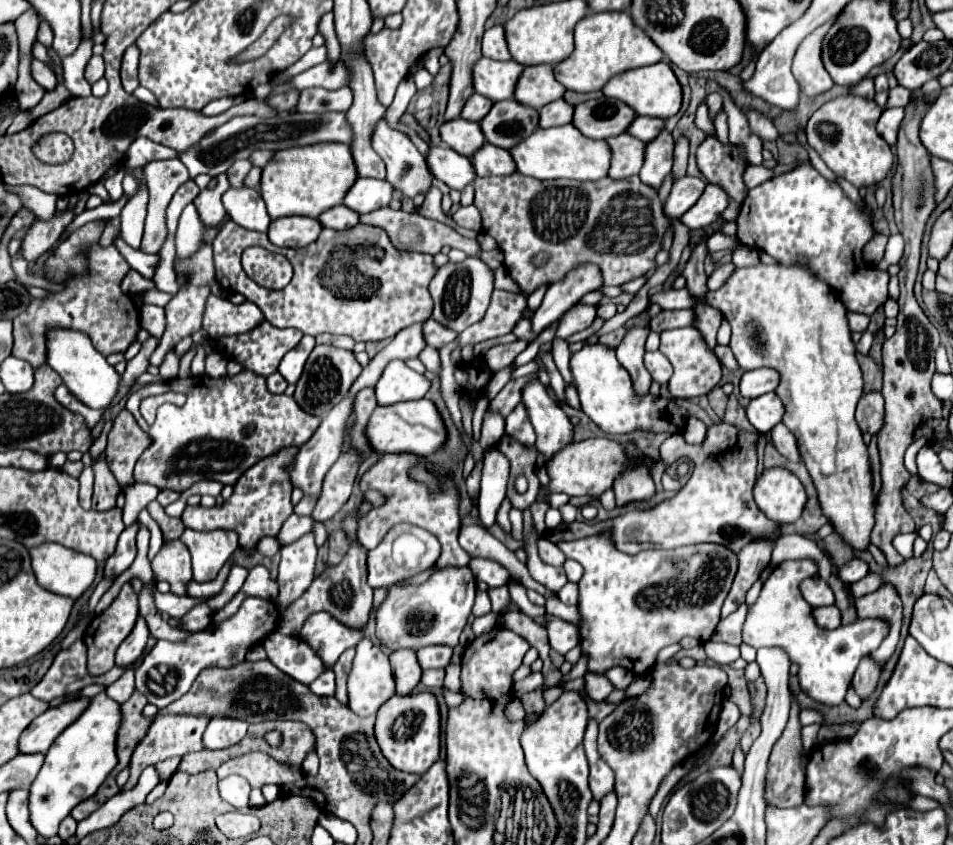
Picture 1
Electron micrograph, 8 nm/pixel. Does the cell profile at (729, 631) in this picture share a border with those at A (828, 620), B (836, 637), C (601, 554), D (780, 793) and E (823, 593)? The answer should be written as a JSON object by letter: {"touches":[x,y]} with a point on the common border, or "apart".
{"A":"apart","B":{"touches":[743,624]},"C":{"touches":[714,630]},"D":"apart","E":"apart"}

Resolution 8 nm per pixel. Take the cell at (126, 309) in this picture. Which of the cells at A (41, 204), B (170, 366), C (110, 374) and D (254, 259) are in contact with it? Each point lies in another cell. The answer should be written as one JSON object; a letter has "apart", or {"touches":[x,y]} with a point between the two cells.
{"A":"apart","B":"apart","C":{"touches":[72,330]},"D":"apart"}

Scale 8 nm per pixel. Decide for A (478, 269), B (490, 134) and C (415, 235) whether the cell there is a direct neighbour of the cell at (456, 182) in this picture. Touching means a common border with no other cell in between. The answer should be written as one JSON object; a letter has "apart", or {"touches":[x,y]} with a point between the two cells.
{"A":"apart","B":"apart","C":"apart"}

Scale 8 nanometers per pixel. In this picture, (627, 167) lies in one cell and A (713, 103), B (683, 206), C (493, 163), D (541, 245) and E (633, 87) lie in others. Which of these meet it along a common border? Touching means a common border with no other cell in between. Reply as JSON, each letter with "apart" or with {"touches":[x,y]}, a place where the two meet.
{"A":"apart","B":"apart","C":"apart","D":{"touches":[623,178]},"E":"apart"}

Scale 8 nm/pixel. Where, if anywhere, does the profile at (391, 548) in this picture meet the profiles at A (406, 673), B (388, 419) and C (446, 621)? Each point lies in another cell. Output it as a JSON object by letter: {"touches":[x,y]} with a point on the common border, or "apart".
{"A":"apart","B":"apart","C":{"touches":[399,582]}}

